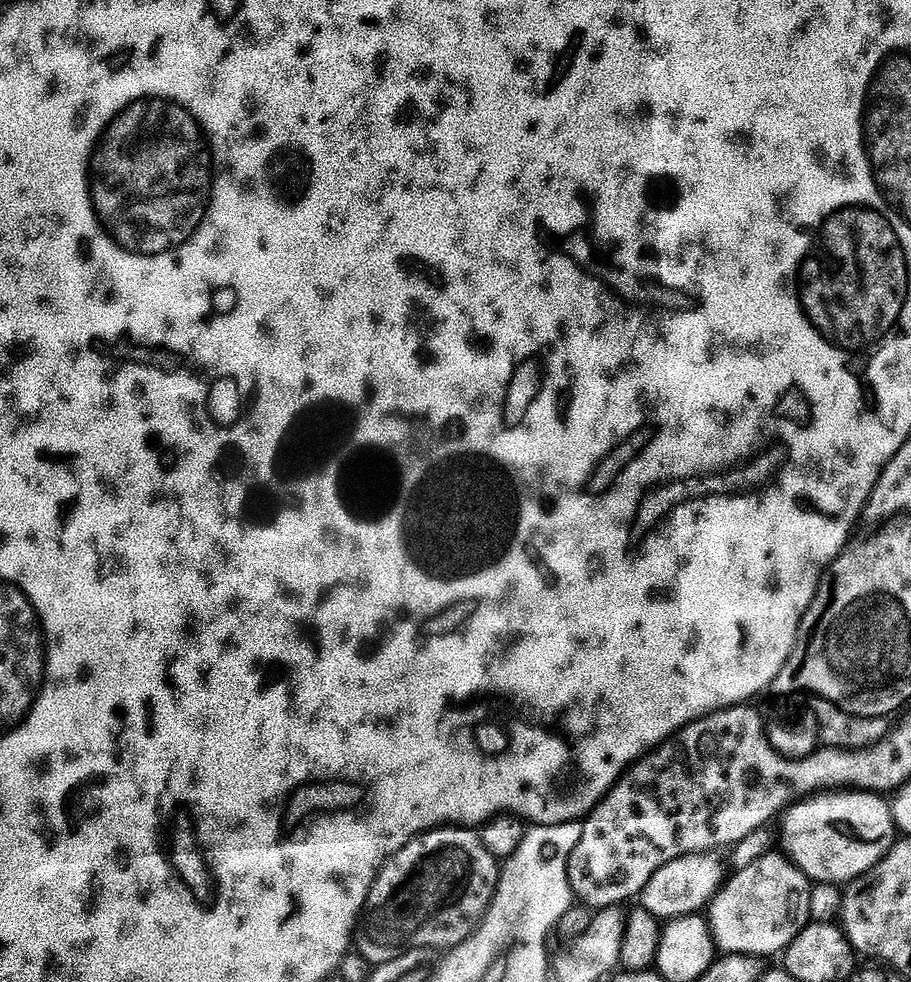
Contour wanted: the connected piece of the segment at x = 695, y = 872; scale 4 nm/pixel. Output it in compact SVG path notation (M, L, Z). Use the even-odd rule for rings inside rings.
M702 852L699 856L684 856L681 860L670 862L644 887L642 893L643 911L667 922L682 916L695 916L703 913L716 898L725 883L724 864L719 855L712 852Z

